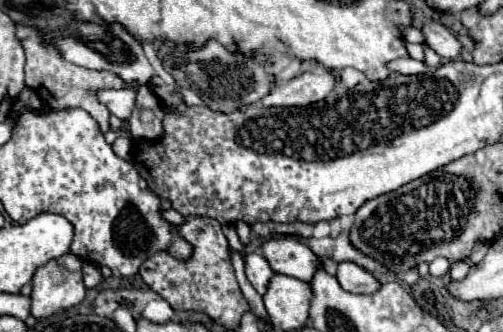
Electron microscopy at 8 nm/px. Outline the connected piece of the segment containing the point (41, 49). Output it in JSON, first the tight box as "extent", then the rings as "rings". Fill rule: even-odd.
{"extent":[16,25,132,133],"rings":[[[20,25],[16,29],[16,37],[26,51],[26,85],[34,89],[36,95],[52,109],[82,107],[96,119],[100,131],[106,133],[110,129],[110,111],[98,101],[98,91],[122,89],[132,85],[126,85],[120,77],[114,77],[114,73],[94,73],[92,69],[78,69],[78,65],[66,65],[66,61],[62,61],[62,57],[58,57],[54,49],[46,49],[46,45],[38,41],[38,33],[34,33],[34,29],[26,29],[26,25]]]}

